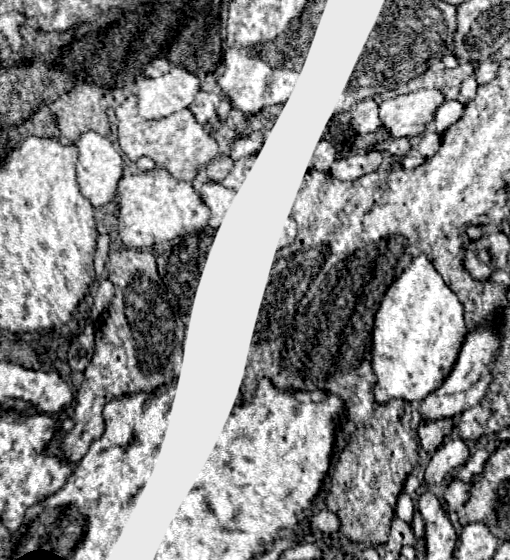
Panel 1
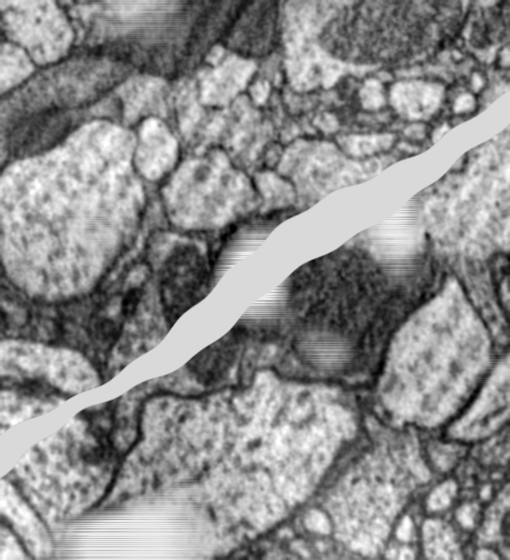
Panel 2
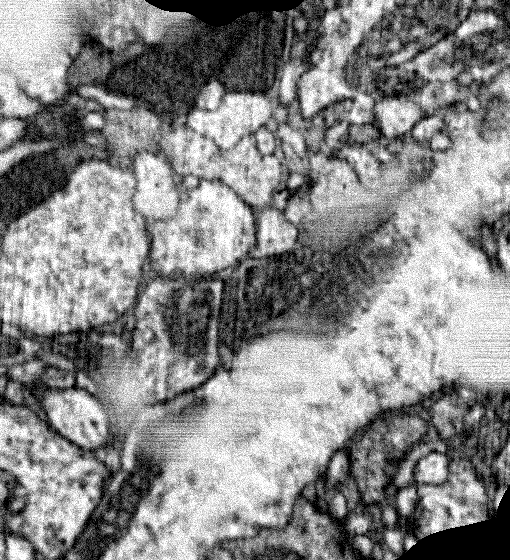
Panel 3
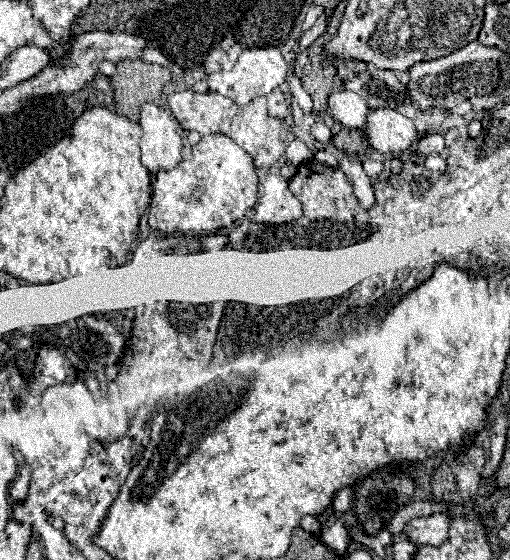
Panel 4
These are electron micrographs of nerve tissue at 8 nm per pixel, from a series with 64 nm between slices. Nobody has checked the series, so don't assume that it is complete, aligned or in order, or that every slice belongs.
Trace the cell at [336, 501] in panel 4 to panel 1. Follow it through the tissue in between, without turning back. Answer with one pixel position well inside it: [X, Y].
[328, 522]

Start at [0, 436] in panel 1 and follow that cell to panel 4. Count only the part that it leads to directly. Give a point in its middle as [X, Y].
[70, 470]

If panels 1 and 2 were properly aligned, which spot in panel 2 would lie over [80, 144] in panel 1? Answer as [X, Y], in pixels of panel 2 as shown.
[142, 128]

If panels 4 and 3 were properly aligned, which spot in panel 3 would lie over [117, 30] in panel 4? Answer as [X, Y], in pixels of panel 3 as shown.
[100, 83]

